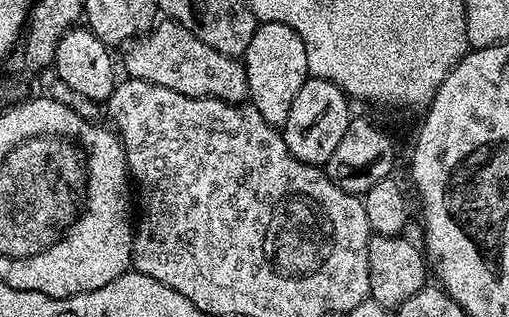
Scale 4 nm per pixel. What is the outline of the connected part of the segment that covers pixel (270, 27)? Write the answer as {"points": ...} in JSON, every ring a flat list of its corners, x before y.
{"points":[[262,22,256,26,241,60,246,67,249,103,260,112,263,121,281,127,288,118,294,96,310,76,304,40,288,24]]}

